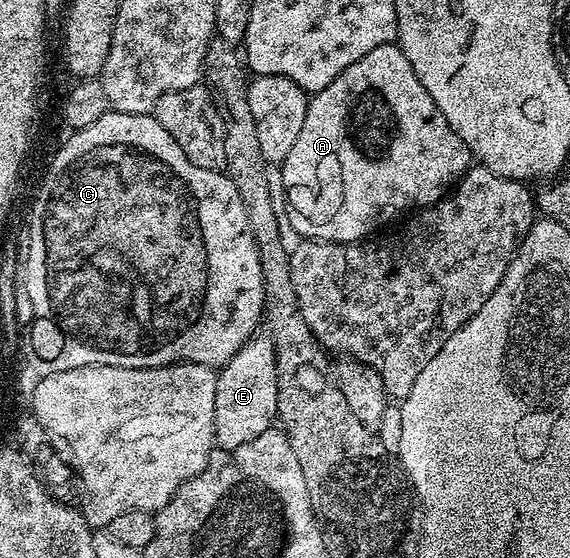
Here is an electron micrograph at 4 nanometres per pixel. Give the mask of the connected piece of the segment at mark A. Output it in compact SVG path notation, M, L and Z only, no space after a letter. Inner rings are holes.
M388 43L379 45L379 49L371 49L371 53L367 53L367 57L359 57L355 65L347 65L347 69L343 69L343 73L339 73L339 77L335 77L331 85L327 85L310 98L307 117L303 117L303 130L299 132L299 138L295 140L291 153L287 153L287 157L279 166L283 173L287 213L291 217L291 225L295 225L295 233L299 233L302 239L322 239L328 243L359 243L372 236L376 232L373 231L376 227L391 222L396 215L404 216L414 209L429 207L445 198L469 170L471 156L467 145L459 137L459 133L455 133L455 129L447 125L447 117L443 117L435 101L431 101L431 93L423 89L423 81L415 77L415 69L411 69L411 61L407 61L400 46L397 43Z

